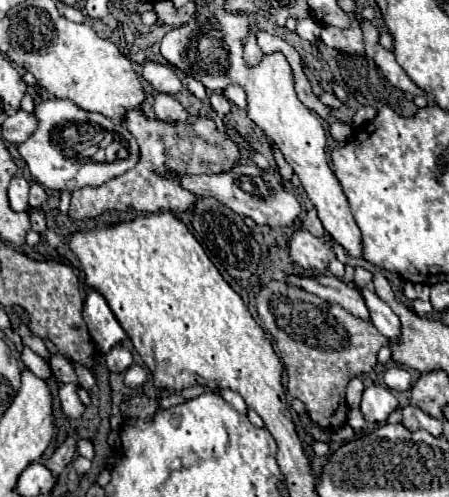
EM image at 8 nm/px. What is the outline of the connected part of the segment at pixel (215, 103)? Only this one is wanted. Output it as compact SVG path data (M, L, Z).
M212 92L210 94L210 104L218 114L230 114L230 110L232 110L232 102L222 92Z

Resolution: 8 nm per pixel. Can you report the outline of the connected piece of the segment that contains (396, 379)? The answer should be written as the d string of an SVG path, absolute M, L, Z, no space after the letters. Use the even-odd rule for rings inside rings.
M388 368L384 372L384 382L392 390L410 390L412 374L406 368Z

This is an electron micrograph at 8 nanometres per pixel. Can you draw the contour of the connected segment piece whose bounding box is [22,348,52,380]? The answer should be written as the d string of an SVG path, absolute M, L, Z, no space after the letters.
M24 348L24 352L22 352L22 362L36 374L36 376L40 376L40 378L52 378L52 366L50 366L50 362L48 360L44 360L44 358L40 358L36 352L32 352L30 348Z

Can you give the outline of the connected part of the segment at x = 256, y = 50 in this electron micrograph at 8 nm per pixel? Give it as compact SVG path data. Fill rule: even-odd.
M250 34L250 36L246 38L244 60L246 60L246 64L250 64L250 66L254 66L254 64L258 64L258 62L262 60L262 50L260 50L260 46L258 46L254 34Z

